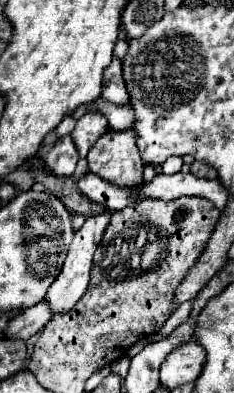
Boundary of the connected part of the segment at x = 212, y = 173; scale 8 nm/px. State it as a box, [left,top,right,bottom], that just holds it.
[192,161,218,179]

